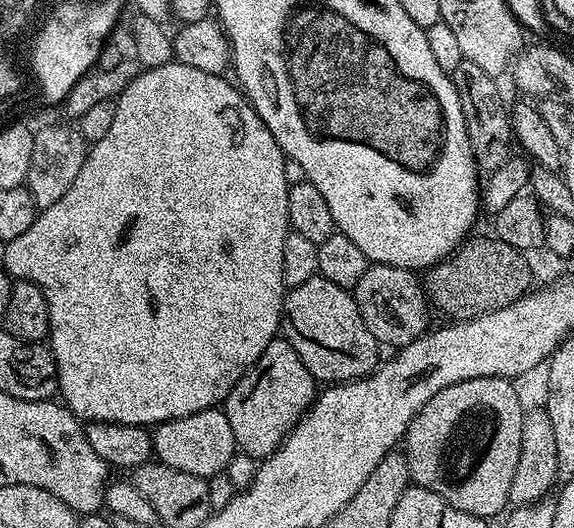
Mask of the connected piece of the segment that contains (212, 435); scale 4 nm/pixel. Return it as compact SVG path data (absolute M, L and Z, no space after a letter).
M211 407L202 413L190 413L190 417L178 417L174 421L155 424L152 431L152 449L159 462L170 465L170 469L182 469L182 473L194 473L203 479L211 479L214 475L223 475L229 470L228 462L238 448L234 441L234 429L230 429L230 421L226 421L220 407Z

